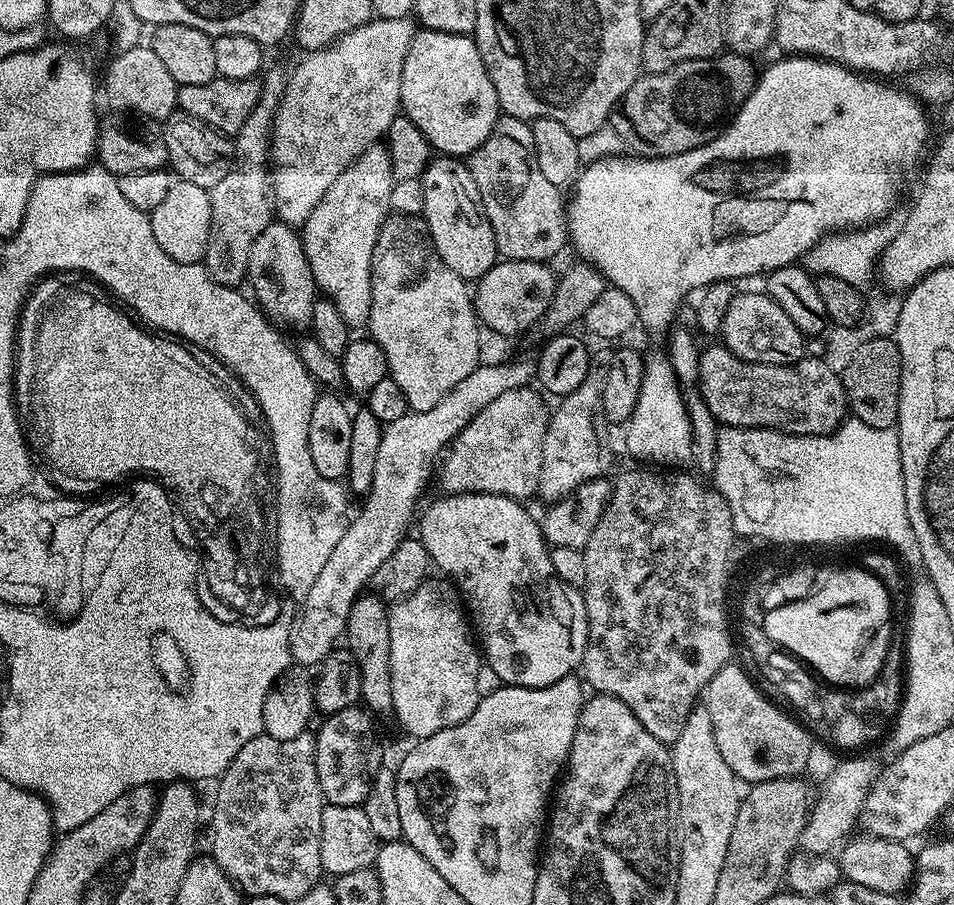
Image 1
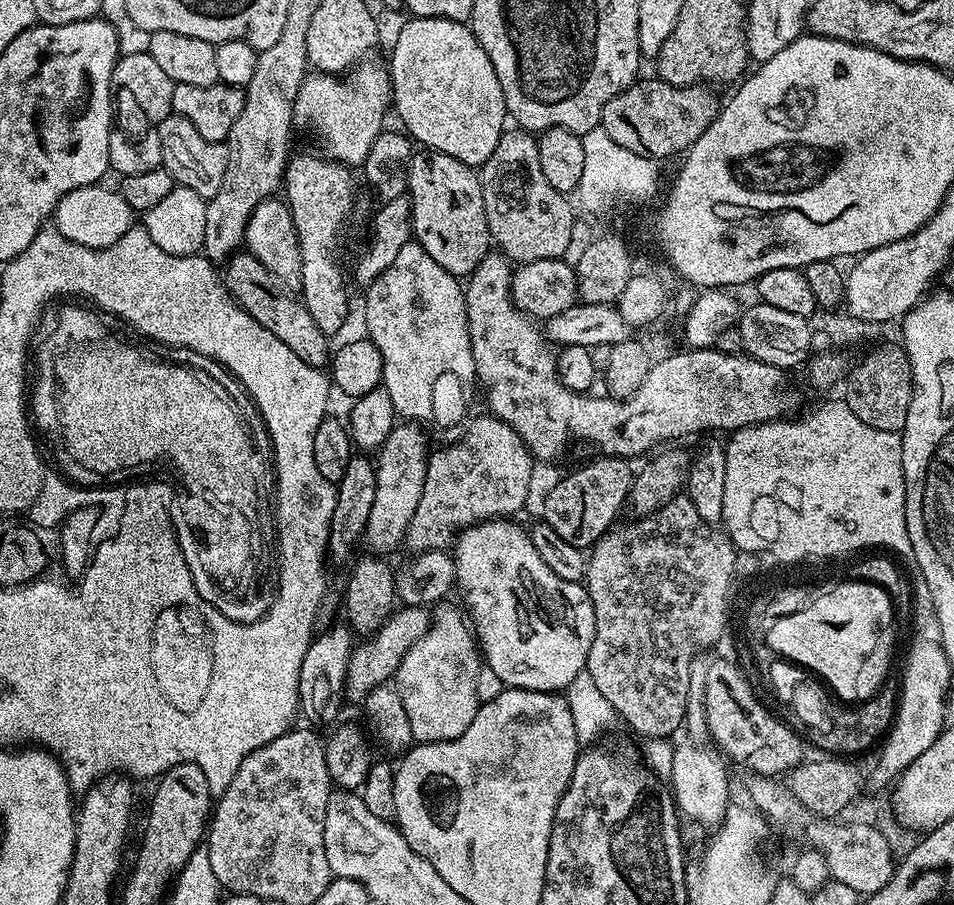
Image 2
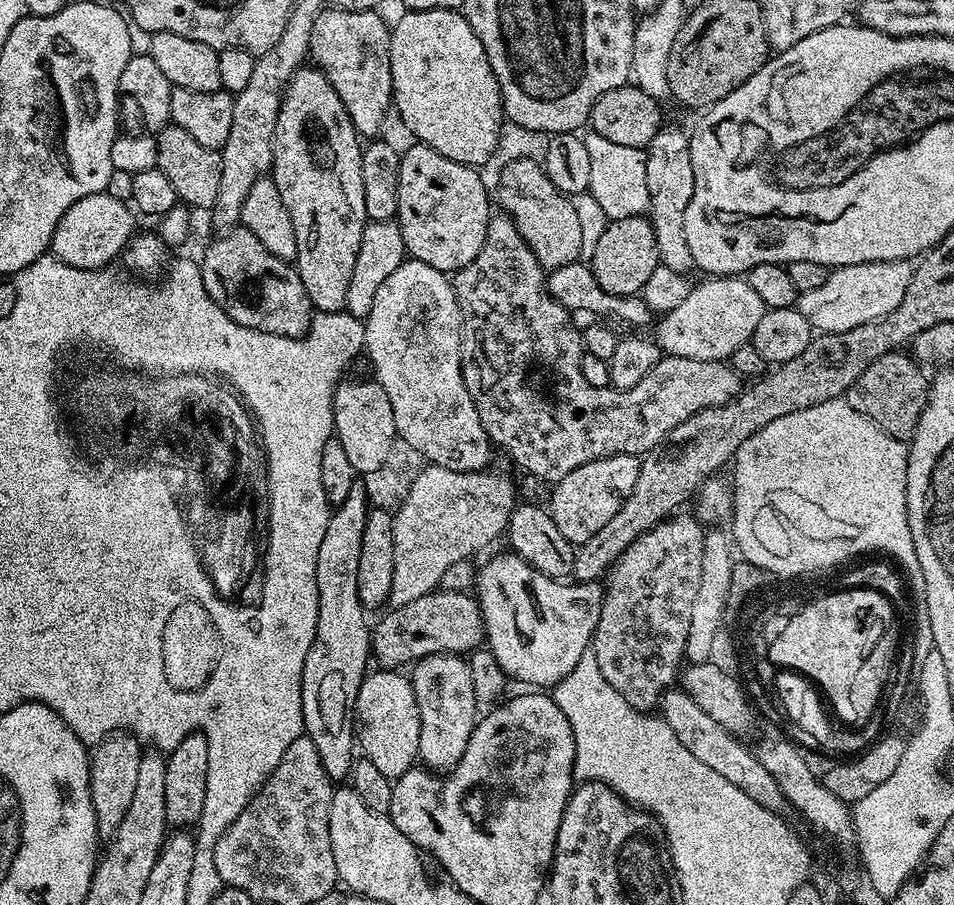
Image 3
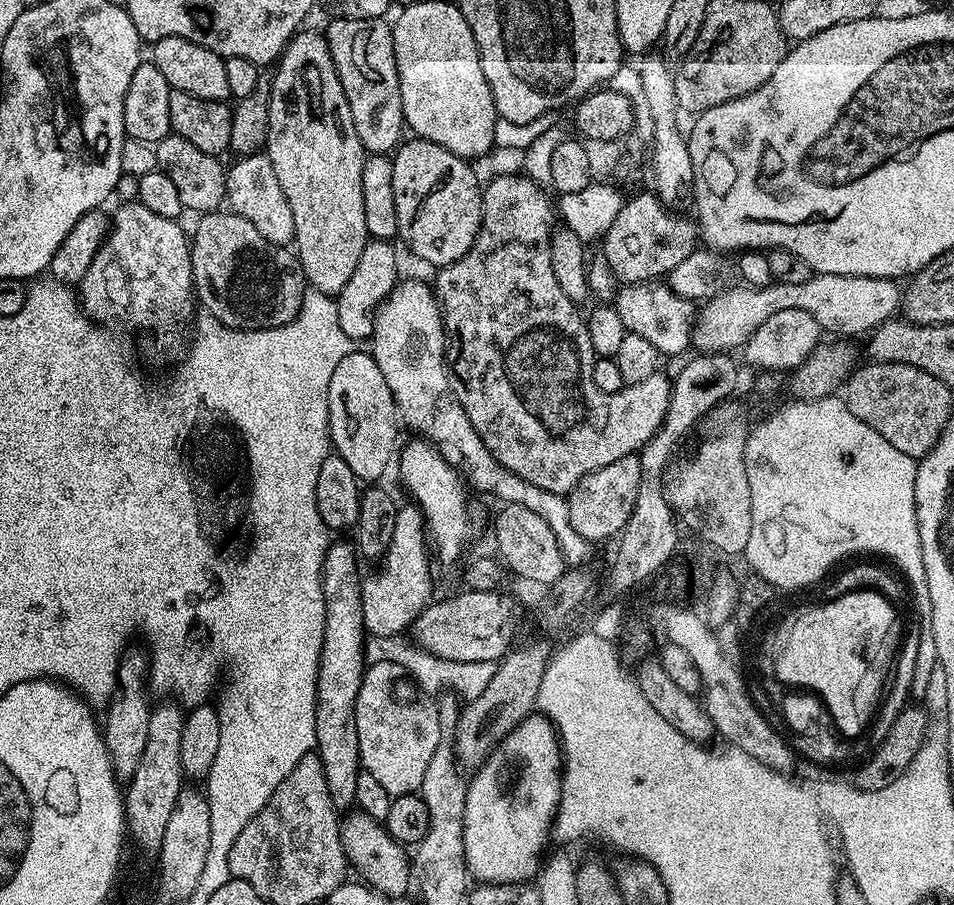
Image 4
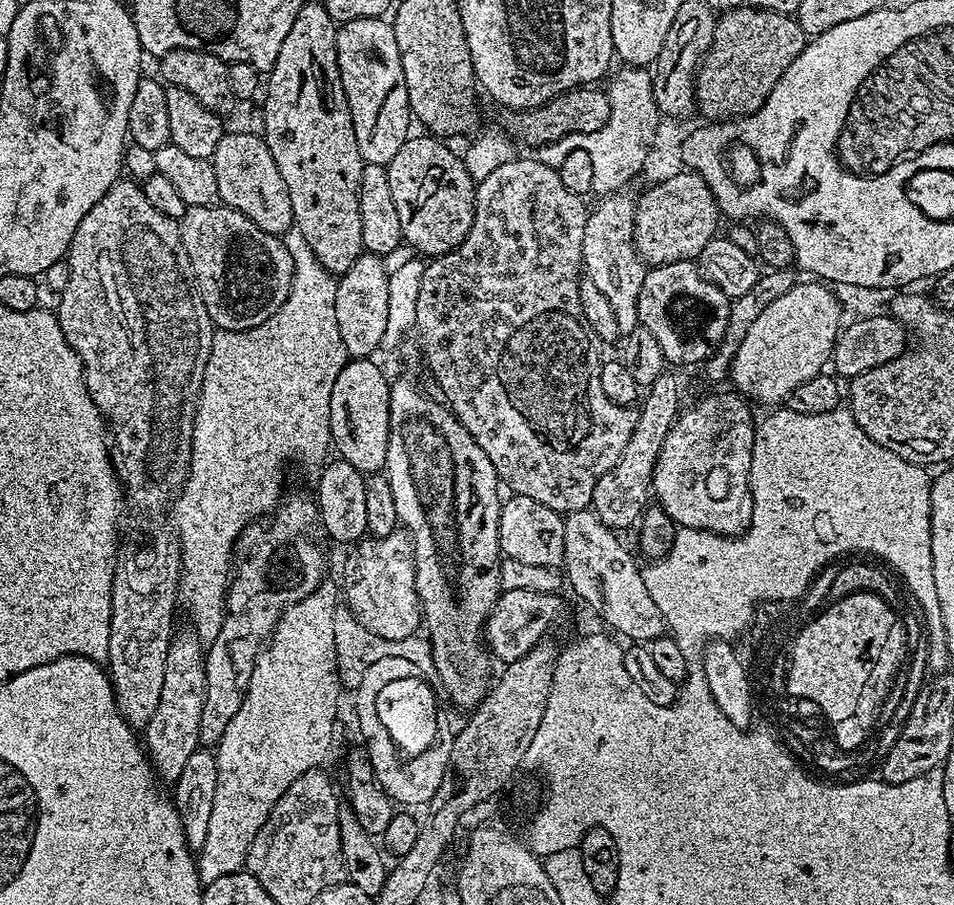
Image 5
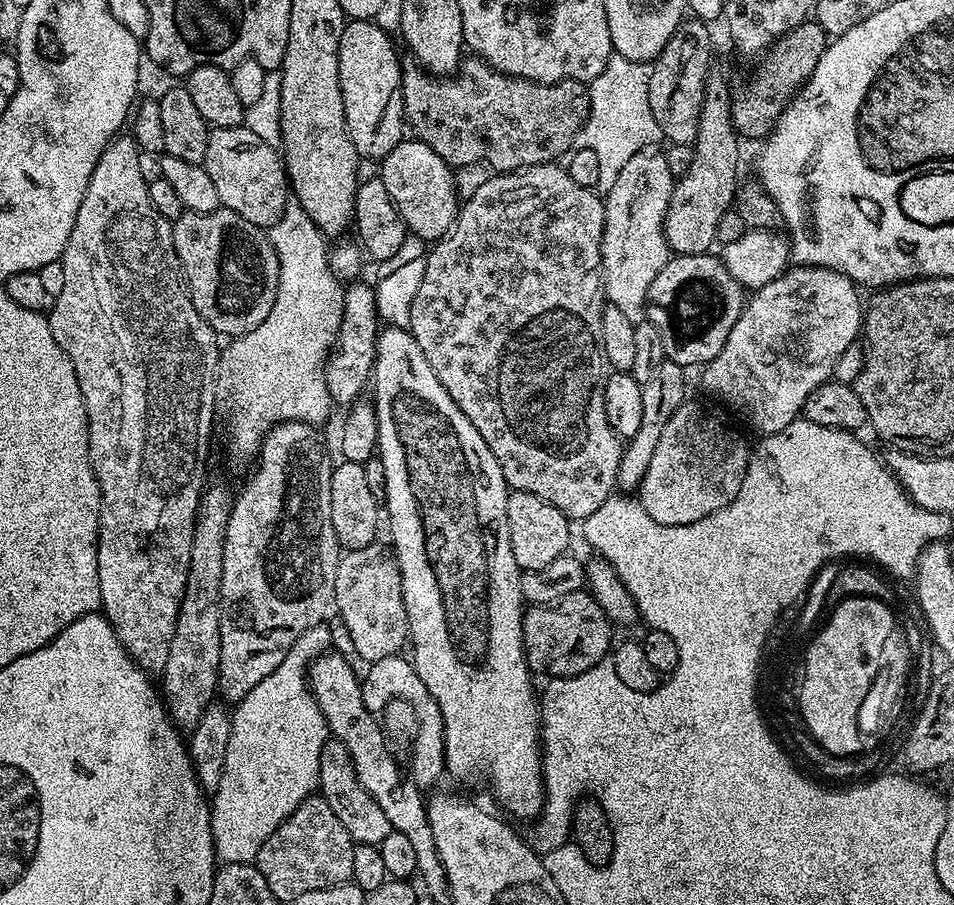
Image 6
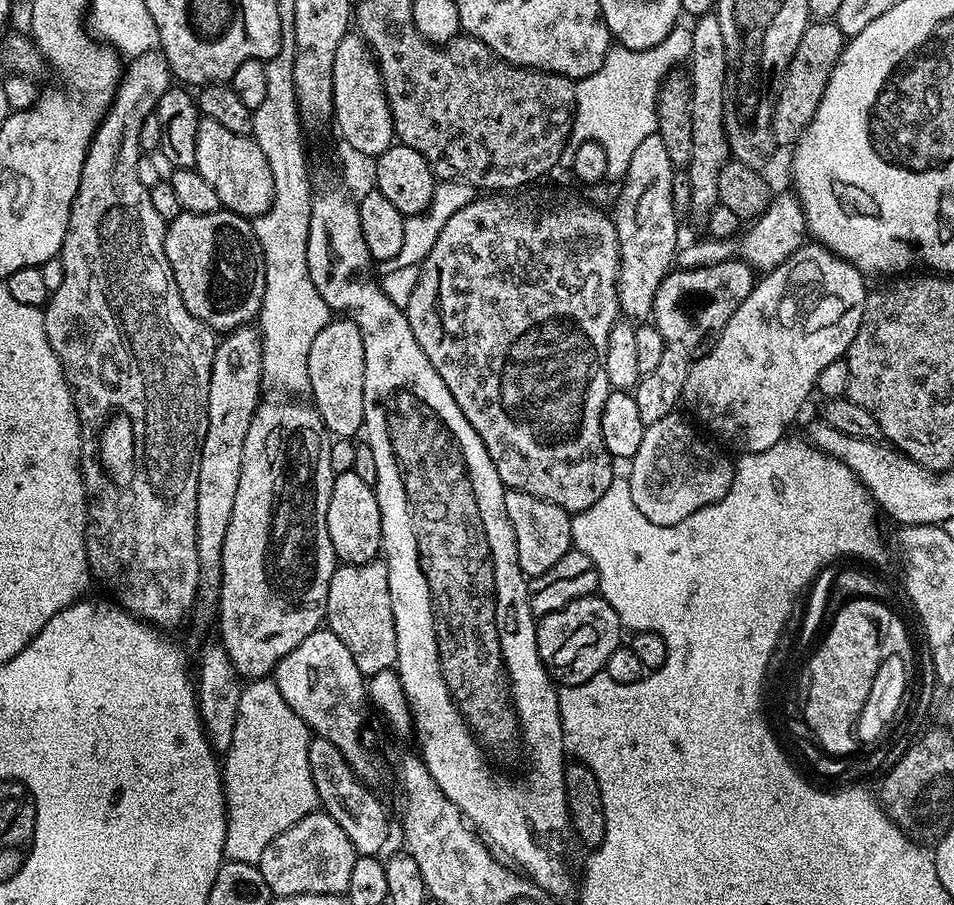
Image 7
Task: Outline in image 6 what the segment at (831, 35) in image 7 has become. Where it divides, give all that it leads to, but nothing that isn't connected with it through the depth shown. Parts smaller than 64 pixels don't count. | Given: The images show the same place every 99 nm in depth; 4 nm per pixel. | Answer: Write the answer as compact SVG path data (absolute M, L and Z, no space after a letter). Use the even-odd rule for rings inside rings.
M805 22L791 28L767 49L766 55L759 61L761 64L757 66L752 81L742 85L740 89L736 88L732 93L732 125L745 141L763 141L771 136L776 120L791 104L793 96L808 81L810 74L814 74L814 66L818 66L818 58L822 58L829 43L829 37L822 30L822 26Z

